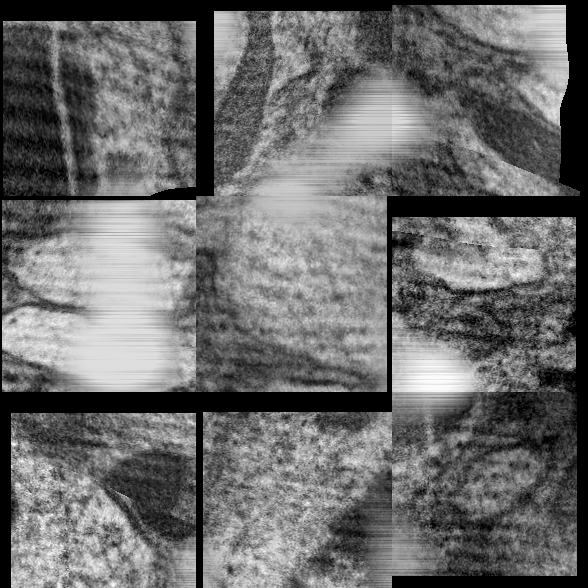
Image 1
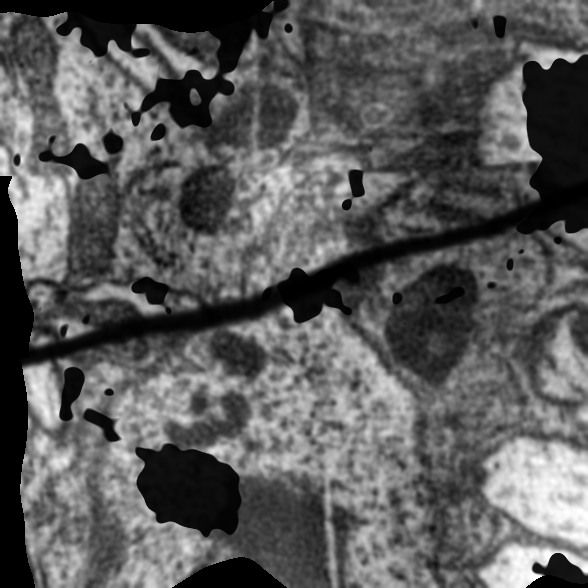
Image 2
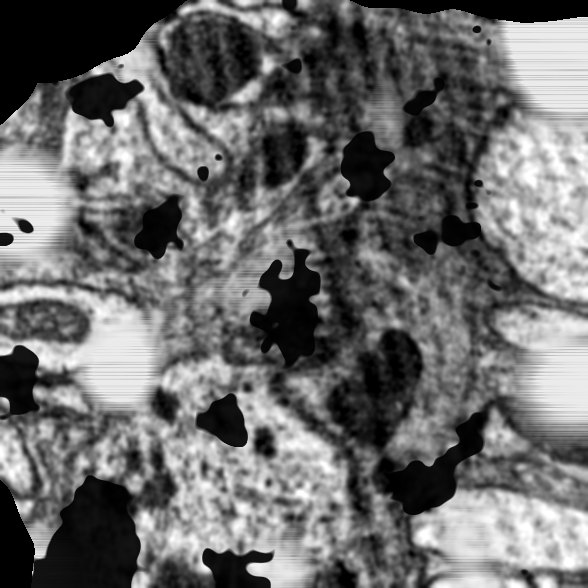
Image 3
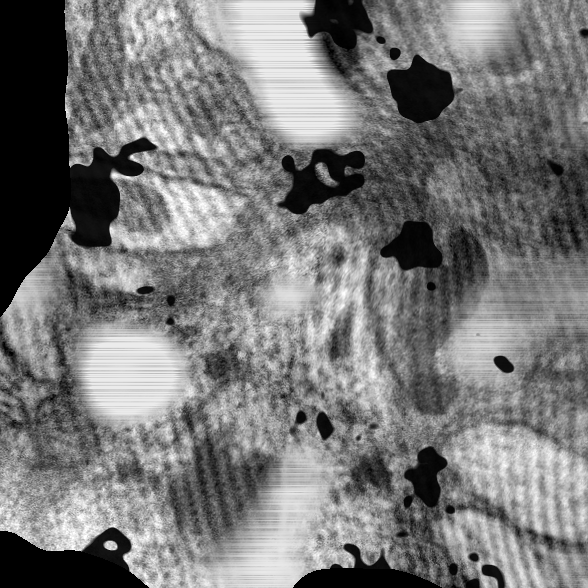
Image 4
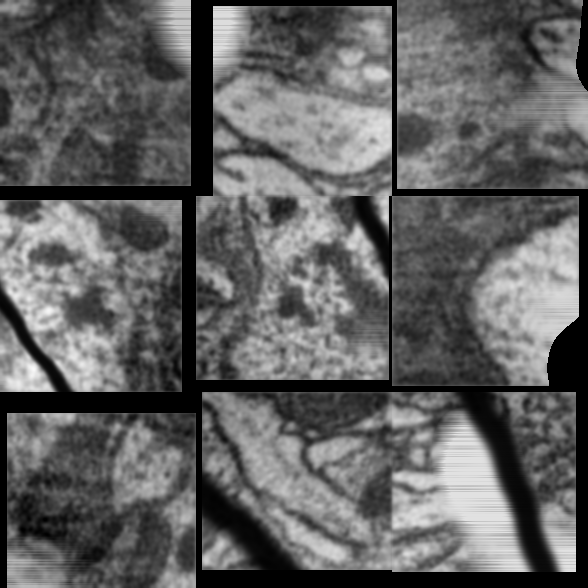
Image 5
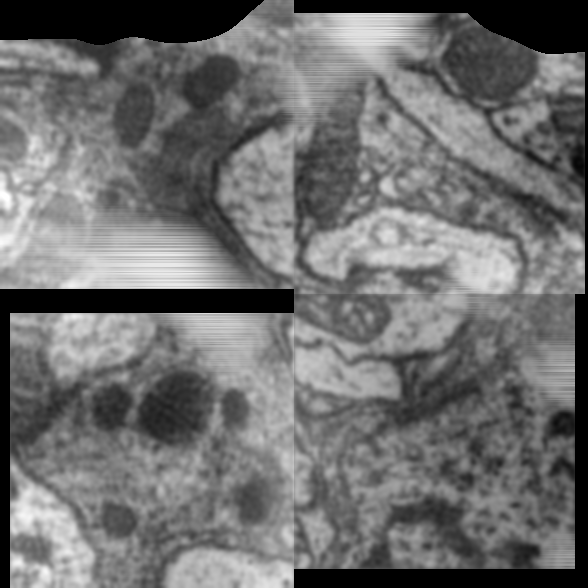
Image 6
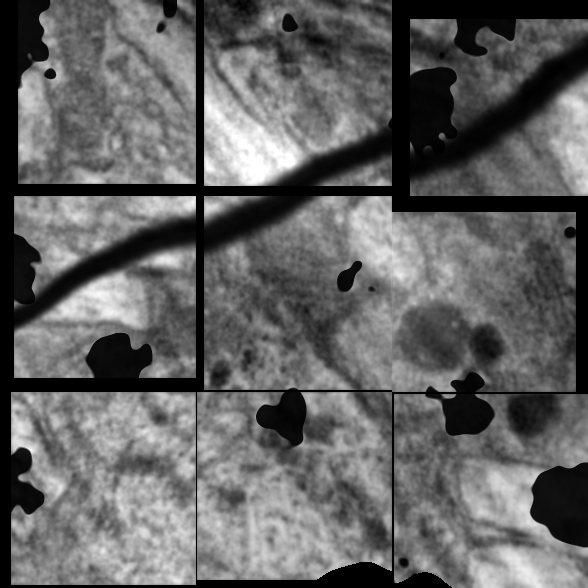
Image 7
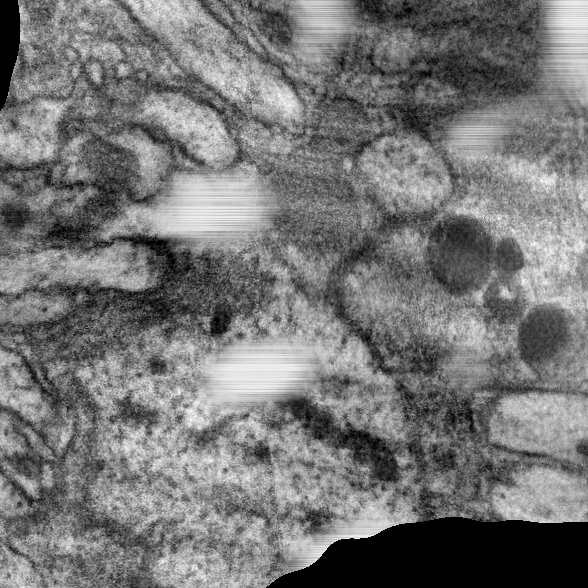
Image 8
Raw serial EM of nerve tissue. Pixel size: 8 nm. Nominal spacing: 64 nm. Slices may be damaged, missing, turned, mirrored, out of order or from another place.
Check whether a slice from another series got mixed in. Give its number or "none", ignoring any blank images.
none

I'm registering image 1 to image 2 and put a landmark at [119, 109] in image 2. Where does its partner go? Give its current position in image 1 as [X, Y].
[320, 28]

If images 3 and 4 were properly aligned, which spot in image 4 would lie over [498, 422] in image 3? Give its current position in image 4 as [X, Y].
[570, 348]

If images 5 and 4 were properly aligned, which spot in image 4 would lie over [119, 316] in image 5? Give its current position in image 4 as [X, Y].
[399, 479]

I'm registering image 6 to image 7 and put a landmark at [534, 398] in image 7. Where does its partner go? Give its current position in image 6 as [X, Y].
[259, 485]

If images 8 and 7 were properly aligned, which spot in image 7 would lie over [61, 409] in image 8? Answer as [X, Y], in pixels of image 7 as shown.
[63, 461]

